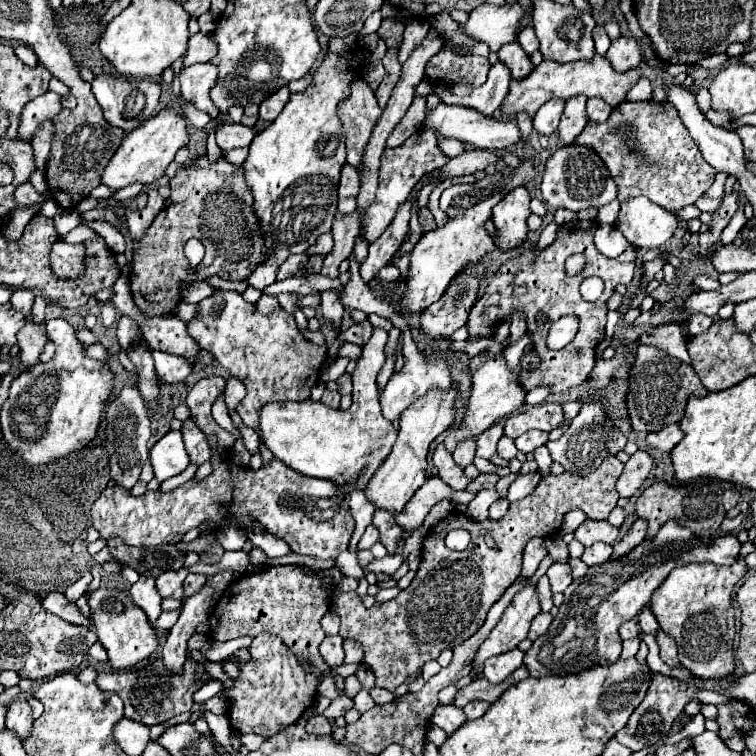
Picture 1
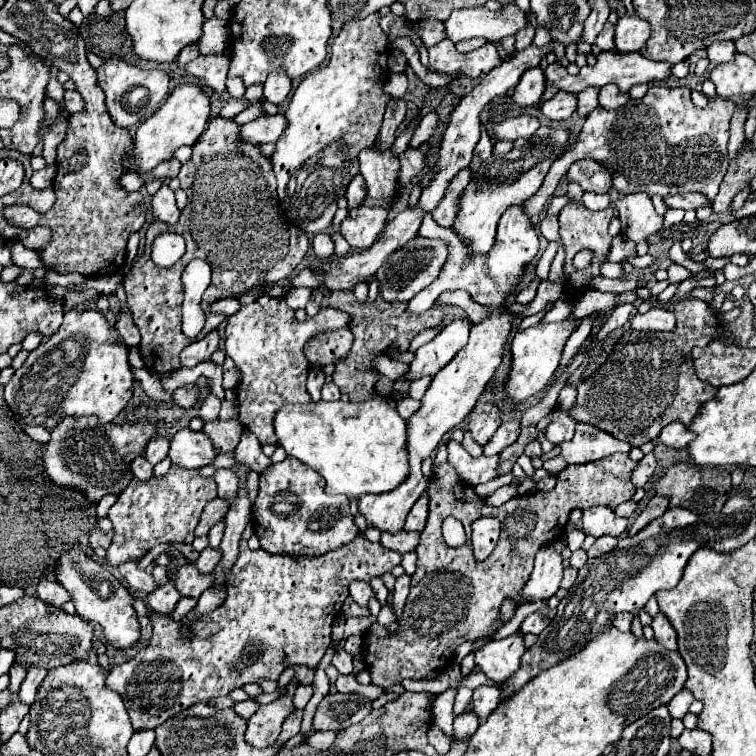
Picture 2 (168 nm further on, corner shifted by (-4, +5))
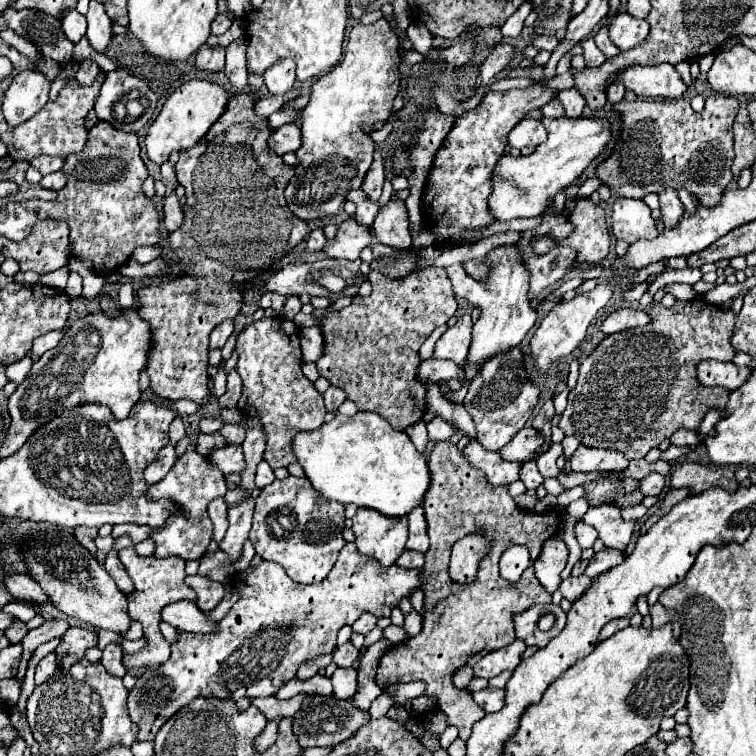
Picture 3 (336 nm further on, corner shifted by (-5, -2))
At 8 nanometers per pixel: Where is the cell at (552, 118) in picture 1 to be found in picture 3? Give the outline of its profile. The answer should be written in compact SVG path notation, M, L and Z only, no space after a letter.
M570 88L570 90L562 90L558 94L558 100L562 102L562 106L566 108L566 116L568 118L580 118L582 112L584 112L584 96L576 90L576 88Z

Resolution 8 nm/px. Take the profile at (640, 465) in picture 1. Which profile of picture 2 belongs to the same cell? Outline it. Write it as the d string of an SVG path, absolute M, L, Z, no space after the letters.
M649 453L649 455L645 455L639 463L637 463L637 467L635 467L635 471L631 473L631 481L635 483L635 487L645 487L645 483L649 481L649 477L653 475L653 471L655 471L655 455L653 453Z

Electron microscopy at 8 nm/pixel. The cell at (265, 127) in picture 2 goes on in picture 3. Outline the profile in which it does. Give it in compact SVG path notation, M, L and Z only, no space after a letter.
M284 124L278 130L274 130L274 134L268 140L268 146L276 152L276 154L288 154L288 152L296 152L302 146L302 138L300 138L300 126L296 124Z

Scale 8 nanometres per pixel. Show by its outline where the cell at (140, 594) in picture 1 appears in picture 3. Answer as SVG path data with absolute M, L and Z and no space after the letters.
M180 600L162 610L162 620L182 632L216 632L216 622L210 620L194 602Z

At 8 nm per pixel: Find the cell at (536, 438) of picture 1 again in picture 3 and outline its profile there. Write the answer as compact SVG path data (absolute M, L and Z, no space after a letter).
M530 460L530 462L524 462L524 464L522 464L520 480L524 482L526 490L536 490L536 488L544 482L544 478L542 478L542 474L538 472L538 466L536 466L536 462L534 462L534 460Z

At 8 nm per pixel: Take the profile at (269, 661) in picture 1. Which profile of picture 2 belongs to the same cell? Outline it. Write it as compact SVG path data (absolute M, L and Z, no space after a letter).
M293 677L291 683L285 687L285 695L269 705L261 705L259 711L251 715L247 721L245 741L257 749L269 747L277 741L281 733L281 725L287 719L287 715L295 709L293 707L293 693L299 687L299 681Z

